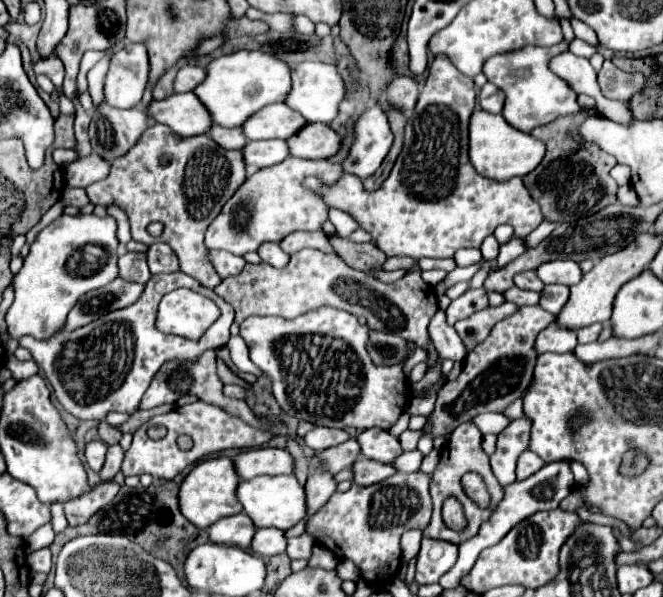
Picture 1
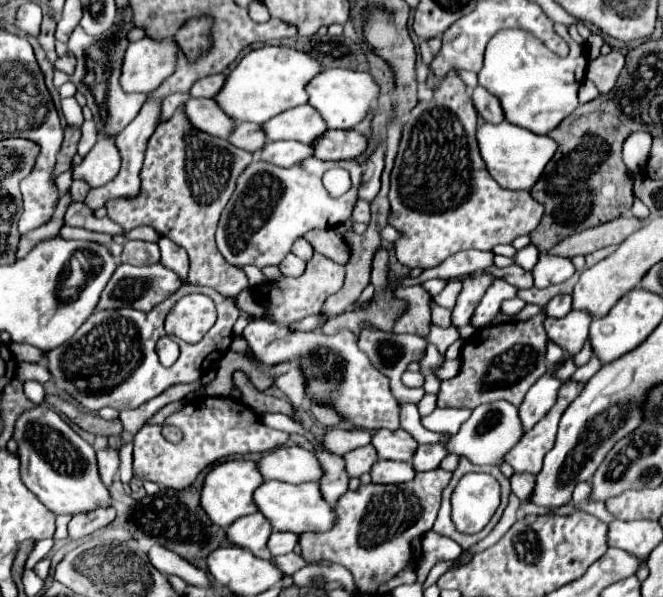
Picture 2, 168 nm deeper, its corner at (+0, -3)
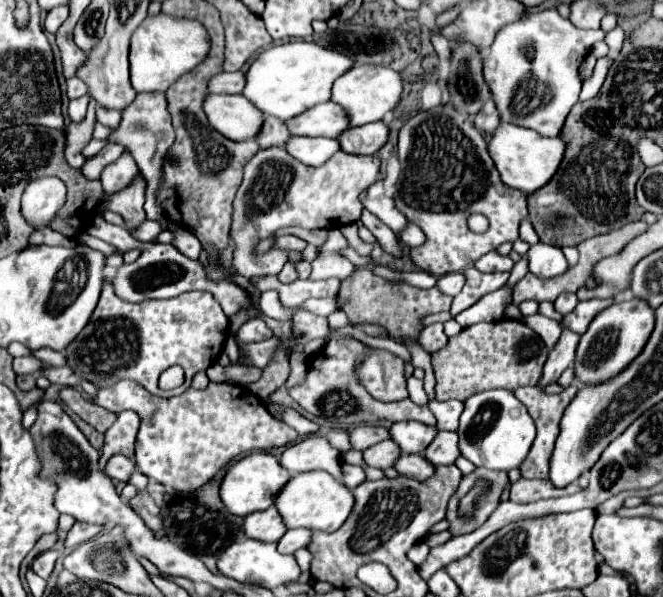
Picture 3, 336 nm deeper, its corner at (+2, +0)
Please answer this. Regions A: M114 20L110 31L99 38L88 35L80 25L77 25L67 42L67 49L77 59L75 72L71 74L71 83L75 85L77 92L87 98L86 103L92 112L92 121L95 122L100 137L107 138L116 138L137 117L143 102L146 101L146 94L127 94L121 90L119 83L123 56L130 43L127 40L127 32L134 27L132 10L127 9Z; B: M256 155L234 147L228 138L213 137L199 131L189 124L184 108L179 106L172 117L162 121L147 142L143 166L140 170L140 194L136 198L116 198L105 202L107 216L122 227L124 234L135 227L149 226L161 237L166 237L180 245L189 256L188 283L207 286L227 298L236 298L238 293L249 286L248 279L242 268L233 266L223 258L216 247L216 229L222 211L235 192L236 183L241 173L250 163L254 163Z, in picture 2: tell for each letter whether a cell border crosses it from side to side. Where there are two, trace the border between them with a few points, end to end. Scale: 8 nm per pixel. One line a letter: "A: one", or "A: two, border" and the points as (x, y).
A: one
B: one

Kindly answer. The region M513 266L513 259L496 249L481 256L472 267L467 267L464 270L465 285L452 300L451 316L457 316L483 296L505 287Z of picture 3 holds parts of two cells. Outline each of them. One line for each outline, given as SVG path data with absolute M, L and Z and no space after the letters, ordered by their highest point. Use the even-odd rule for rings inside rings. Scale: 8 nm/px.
M496 249L481 256L481 258L479 258L479 260L477 260L473 266L476 270L479 270L479 272L511 273L511 269L513 269L514 263L512 258L510 258L508 255L500 254L500 252Z
M474 266L464 270L466 277L463 289L453 297L451 316L457 316L479 301L483 296L506 286L510 272L479 272Z

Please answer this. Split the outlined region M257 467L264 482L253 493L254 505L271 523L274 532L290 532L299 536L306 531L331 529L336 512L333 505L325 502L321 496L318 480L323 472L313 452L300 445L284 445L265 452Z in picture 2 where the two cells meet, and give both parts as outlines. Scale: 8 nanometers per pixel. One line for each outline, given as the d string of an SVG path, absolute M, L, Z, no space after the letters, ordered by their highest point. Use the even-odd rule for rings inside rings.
M295 444L265 452L257 467L264 481L277 480L291 484L318 482L323 473L314 453Z
M269 480L259 485L253 493L254 505L258 512L271 523L274 532L290 532L299 535L306 531L327 531L336 520L333 505L324 501L318 482L291 484L284 481Z

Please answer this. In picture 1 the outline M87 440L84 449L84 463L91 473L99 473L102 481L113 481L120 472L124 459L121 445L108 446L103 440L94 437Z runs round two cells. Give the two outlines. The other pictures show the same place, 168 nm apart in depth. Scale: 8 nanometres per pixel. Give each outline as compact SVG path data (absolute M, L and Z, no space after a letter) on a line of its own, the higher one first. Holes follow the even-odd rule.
M94 437L95 440L87 440L87 444L84 449L84 463L91 473L100 473L102 470L108 445L101 439Z
M114 444L114 446L108 446L104 466L99 473L100 479L105 482L113 481L121 470L123 459L124 451L121 445Z

